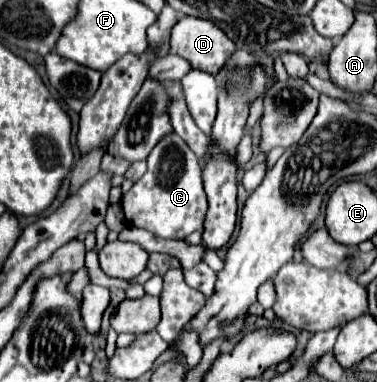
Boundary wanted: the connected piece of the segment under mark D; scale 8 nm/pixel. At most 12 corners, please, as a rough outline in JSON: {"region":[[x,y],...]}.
{"region":[[181,16],[171,54],[217,74],[235,52],[209,20]]}

